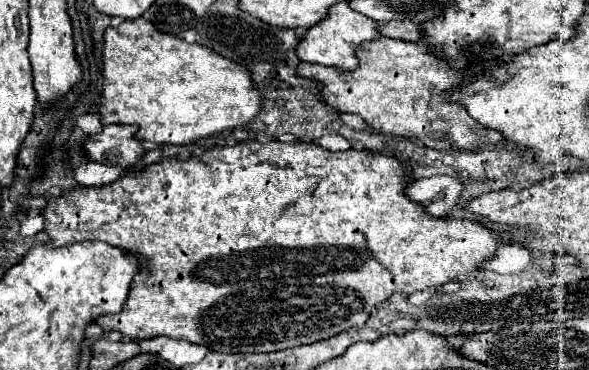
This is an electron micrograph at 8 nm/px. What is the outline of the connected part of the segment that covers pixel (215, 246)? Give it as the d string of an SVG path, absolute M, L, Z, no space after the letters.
M251 140L251 142L237 142L235 146L215 146L215 148L209 148L205 150L201 156L189 156L187 160L185 158L165 158L165 160L159 160L147 168L143 168L139 174L125 174L125 176L119 176L115 182L107 184L107 186L75 186L67 192L61 192L61 196L57 198L49 198L45 208L41 208L41 216L45 218L45 232L49 234L49 244L59 248L59 246L69 246L73 242L87 242L87 240L103 240L123 252L133 252L139 260L139 274L135 276L135 280L131 282L131 288L129 288L129 296L127 296L127 302L123 306L123 310L119 314L105 314L101 316L99 320L95 320L95 324L99 324L103 330L117 330L121 332L123 336L131 338L131 340L143 340L143 338L153 338L153 336L171 336L171 338L179 338L179 340L189 340L193 344L201 344L201 346L207 346L209 350L215 350L215 352L225 352L225 354L237 354L237 352L273 352L273 350L283 350L283 348L293 348L293 346L301 346L301 344L313 344L313 342L319 342L319 340L325 340L325 338L331 338L333 334L339 334L343 330L349 330L353 326L363 326L363 322L367 320L367 316L371 314L371 310L379 304L379 302L385 302L393 292L405 292L405 294L413 294L415 290L425 290L425 288L441 288L449 282L455 282L455 278L459 274L467 274L467 272L473 272L473 270L479 270L479 266L493 256L493 252L499 248L497 246L497 240L501 240L503 236L493 232L493 230L487 230L483 224L477 224L477 222L471 222L471 220L447 220L447 218L431 218L425 208L417 202L411 202L403 190L409 182L409 178L403 174L405 170L401 168L399 160L391 158L391 156L371 156L369 152L361 150L345 150L345 152L331 152L331 150L325 150L321 148L319 144L315 142L301 142L301 140L295 140L295 142L289 142L289 144L283 144L279 140L271 140L267 144L261 144L257 140Z

